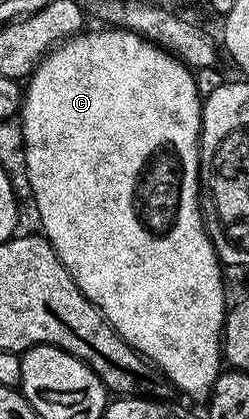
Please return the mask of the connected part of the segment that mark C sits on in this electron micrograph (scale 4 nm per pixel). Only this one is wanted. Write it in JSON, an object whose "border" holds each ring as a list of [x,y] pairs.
{"border":[[[117,28],[105,29],[92,31],[89,29],[87,32],[75,34],[73,38],[65,38],[59,46],[49,50],[48,55],[37,64],[23,87],[18,123],[20,122],[20,134],[24,137],[24,170],[28,173],[28,186],[32,189],[32,198],[36,201],[36,210],[40,213],[40,222],[44,225],[44,230],[42,229],[43,237],[47,238],[49,244],[56,249],[56,254],[62,260],[64,267],[70,272],[70,276],[78,284],[78,288],[104,313],[105,318],[118,332],[118,336],[122,336],[122,340],[126,340],[126,344],[133,346],[149,363],[154,364],[155,369],[171,385],[173,382],[182,393],[189,394],[192,398],[204,400],[212,393],[212,386],[216,383],[216,377],[220,375],[222,369],[222,339],[224,337],[226,302],[223,302],[224,278],[220,275],[222,263],[219,256],[216,255],[214,244],[208,238],[208,231],[204,228],[204,215],[202,213],[202,195],[200,193],[200,112],[202,109],[202,94],[196,91],[196,82],[192,79],[192,76],[194,76],[193,71],[164,47],[148,41],[148,39],[136,34],[134,31]]]}

